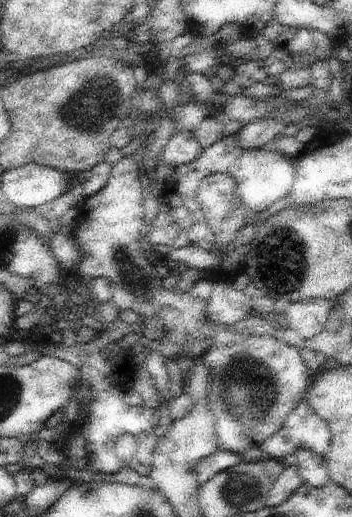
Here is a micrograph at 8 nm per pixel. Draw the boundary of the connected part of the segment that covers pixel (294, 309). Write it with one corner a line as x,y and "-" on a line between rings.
323,297
291,302
286,308
289,327
297,330
303,339
309,340
325,330
332,307
332,302

